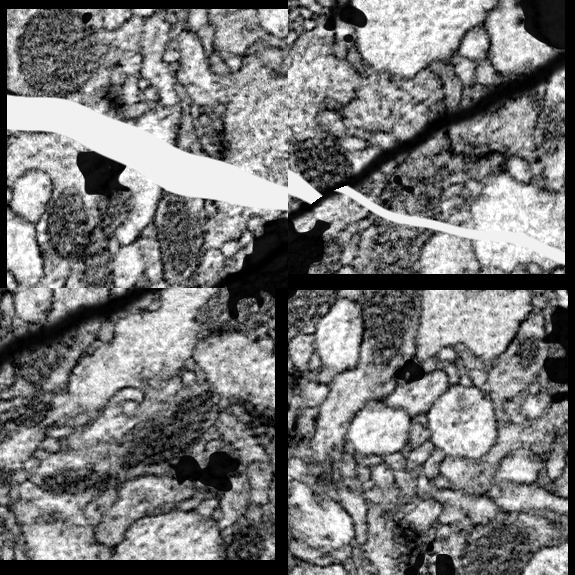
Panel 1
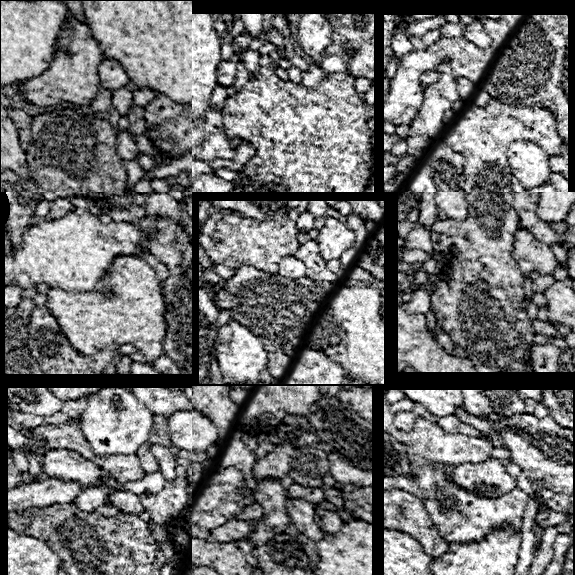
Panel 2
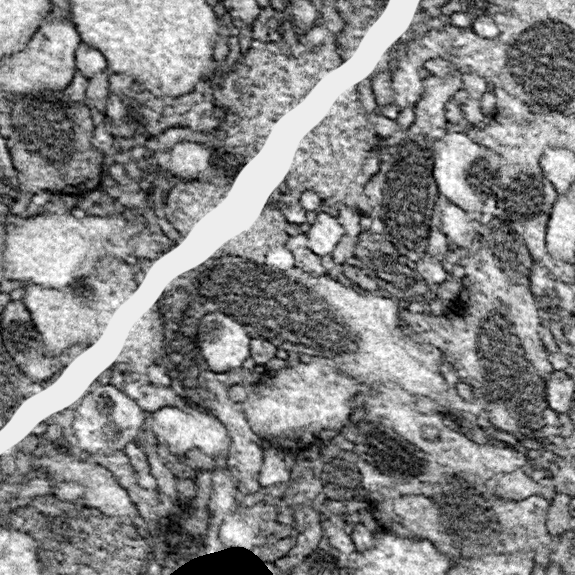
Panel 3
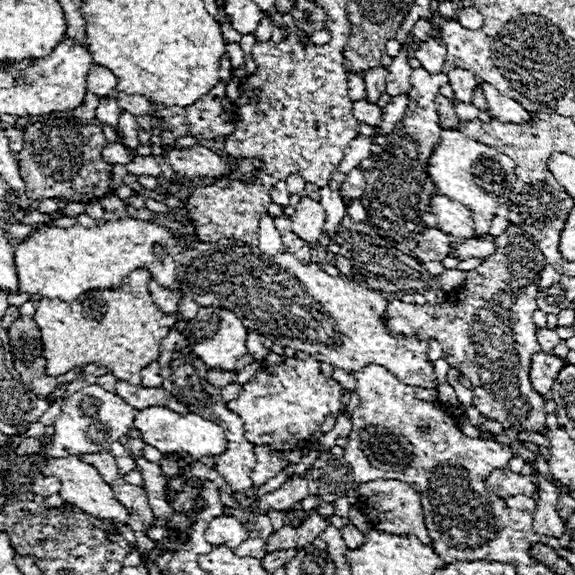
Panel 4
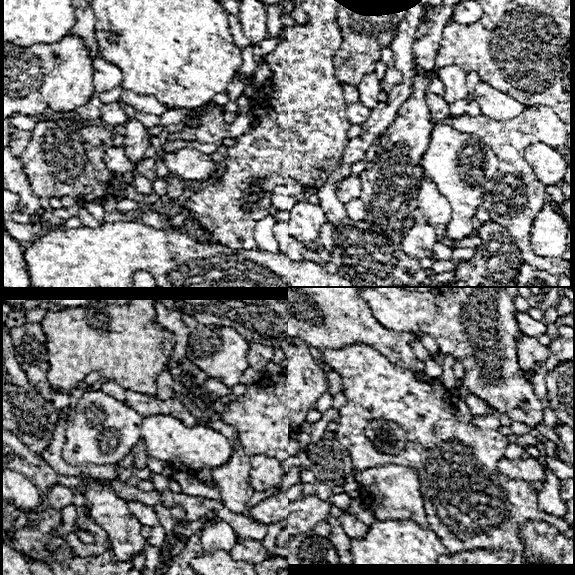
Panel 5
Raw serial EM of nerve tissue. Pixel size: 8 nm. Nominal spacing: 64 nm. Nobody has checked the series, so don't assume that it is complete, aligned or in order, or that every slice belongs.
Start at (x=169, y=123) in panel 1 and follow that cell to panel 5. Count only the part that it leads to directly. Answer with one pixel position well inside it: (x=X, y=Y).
(x=459, y=164)

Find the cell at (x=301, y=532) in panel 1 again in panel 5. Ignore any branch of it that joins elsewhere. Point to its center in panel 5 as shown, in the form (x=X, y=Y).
(x=221, y=537)

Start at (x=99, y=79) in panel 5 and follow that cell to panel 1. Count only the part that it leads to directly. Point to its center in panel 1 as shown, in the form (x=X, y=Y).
(x=474, y=43)

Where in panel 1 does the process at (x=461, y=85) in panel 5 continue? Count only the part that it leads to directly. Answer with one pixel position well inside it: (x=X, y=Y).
(x=129, y=63)

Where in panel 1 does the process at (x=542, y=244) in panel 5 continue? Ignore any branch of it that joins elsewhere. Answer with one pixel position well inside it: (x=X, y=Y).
(x=13, y=242)

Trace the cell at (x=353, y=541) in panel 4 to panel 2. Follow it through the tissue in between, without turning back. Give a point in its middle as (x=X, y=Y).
(x=332, y=523)

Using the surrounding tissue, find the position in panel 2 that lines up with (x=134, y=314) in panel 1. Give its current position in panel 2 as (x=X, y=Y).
(x=411, y=307)

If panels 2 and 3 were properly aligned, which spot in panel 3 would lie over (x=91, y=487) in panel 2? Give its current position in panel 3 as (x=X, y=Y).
(x=75, y=480)

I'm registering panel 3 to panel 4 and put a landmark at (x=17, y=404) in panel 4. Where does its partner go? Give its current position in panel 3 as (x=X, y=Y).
(x=14, y=389)

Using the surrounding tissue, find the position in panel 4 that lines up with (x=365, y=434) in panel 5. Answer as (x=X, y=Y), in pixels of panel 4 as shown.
(x=368, y=448)

